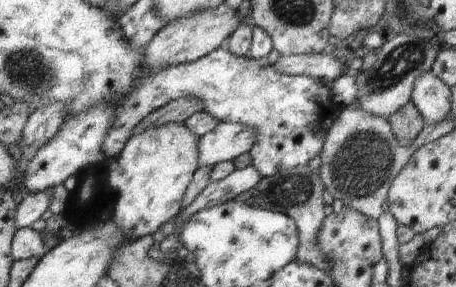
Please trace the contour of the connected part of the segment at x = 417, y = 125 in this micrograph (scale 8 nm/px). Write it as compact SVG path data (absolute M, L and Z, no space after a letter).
M409 100L405 106L401 106L387 120L391 124L393 135L401 147L412 146L419 137L419 132L422 132L427 124L412 100Z

